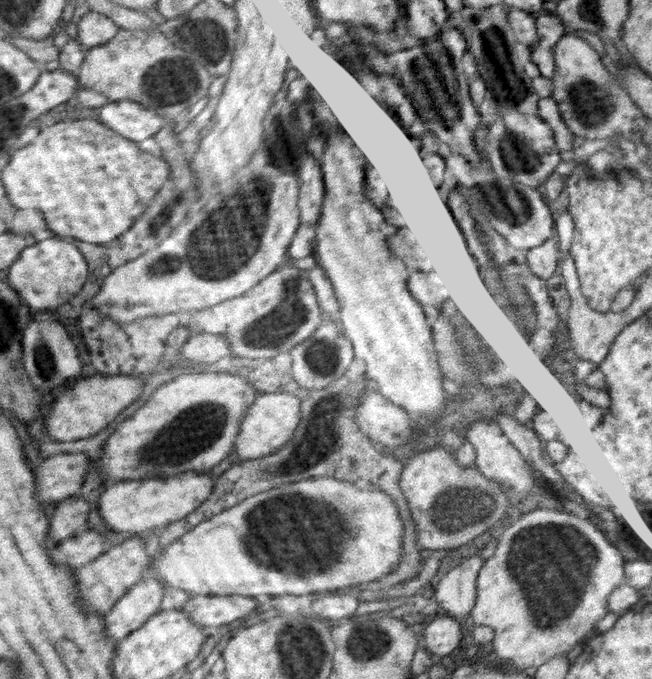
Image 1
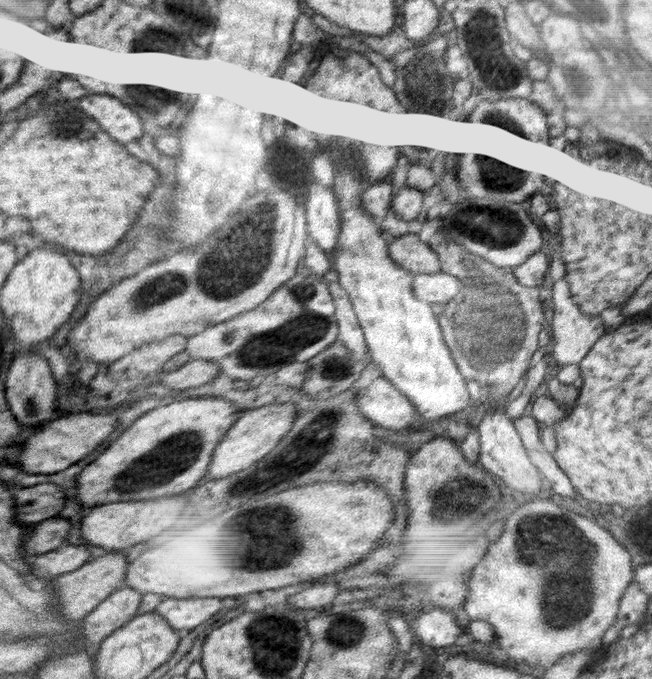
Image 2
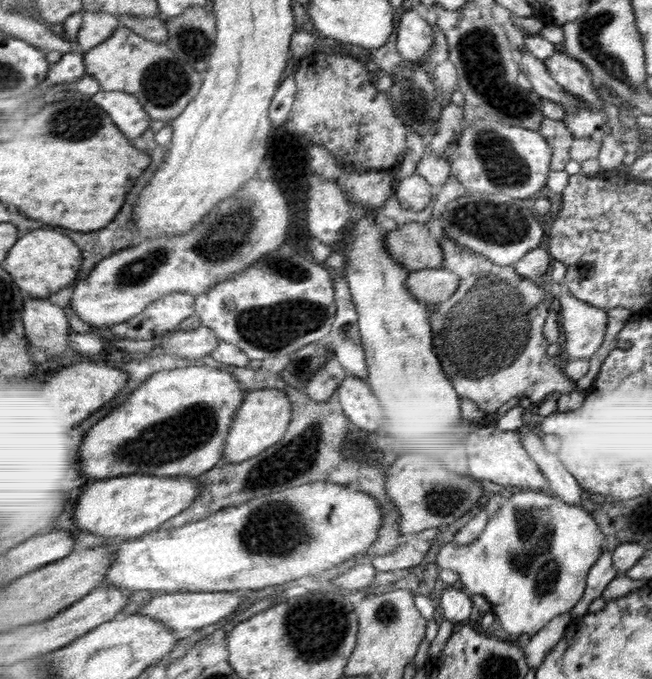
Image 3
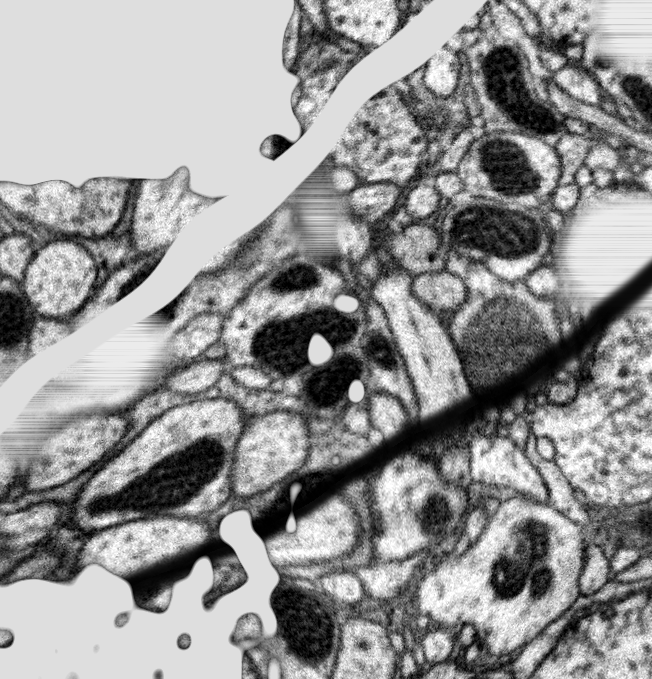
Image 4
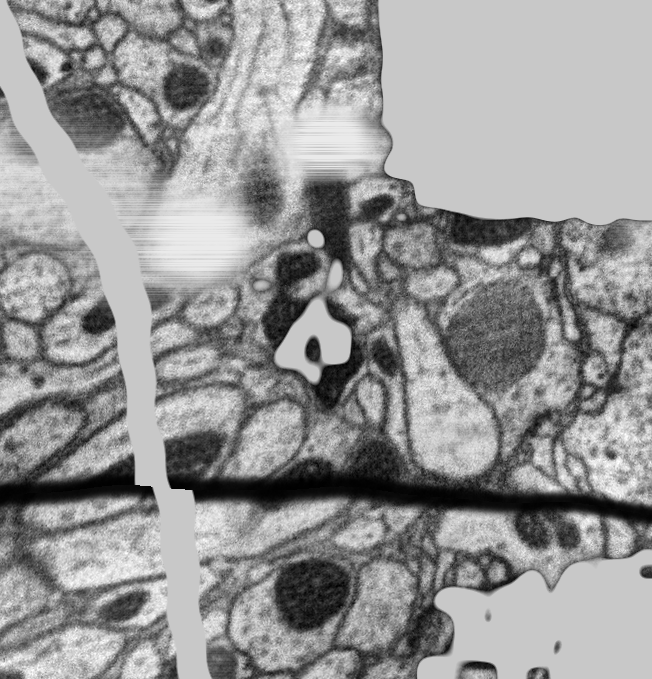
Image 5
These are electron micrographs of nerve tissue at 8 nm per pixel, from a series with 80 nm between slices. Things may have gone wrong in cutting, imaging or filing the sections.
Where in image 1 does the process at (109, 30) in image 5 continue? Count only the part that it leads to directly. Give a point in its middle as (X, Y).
(95, 30)

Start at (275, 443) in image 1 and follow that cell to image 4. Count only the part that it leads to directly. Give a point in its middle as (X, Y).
(275, 443)

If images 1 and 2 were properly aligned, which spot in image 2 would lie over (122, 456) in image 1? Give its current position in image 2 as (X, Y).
(112, 481)

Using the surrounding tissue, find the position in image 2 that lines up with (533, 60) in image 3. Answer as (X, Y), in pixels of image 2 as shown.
(528, 24)

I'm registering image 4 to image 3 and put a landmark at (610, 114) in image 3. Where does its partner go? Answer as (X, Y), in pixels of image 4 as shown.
(624, 128)

